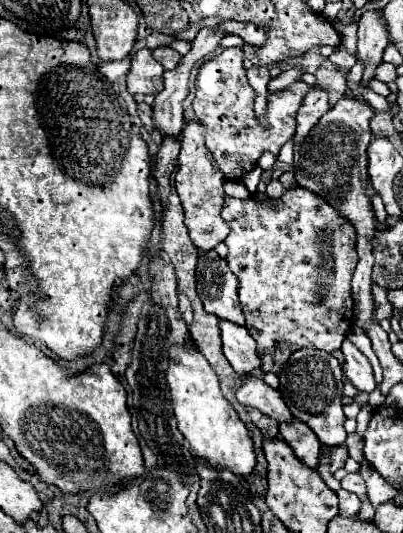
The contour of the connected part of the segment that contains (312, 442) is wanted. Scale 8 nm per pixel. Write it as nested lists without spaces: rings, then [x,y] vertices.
[[[294,420],[292,424],[280,424],[280,436],[304,466],[318,466],[322,444],[320,440],[316,440],[316,434],[306,424],[300,424],[298,420]]]

